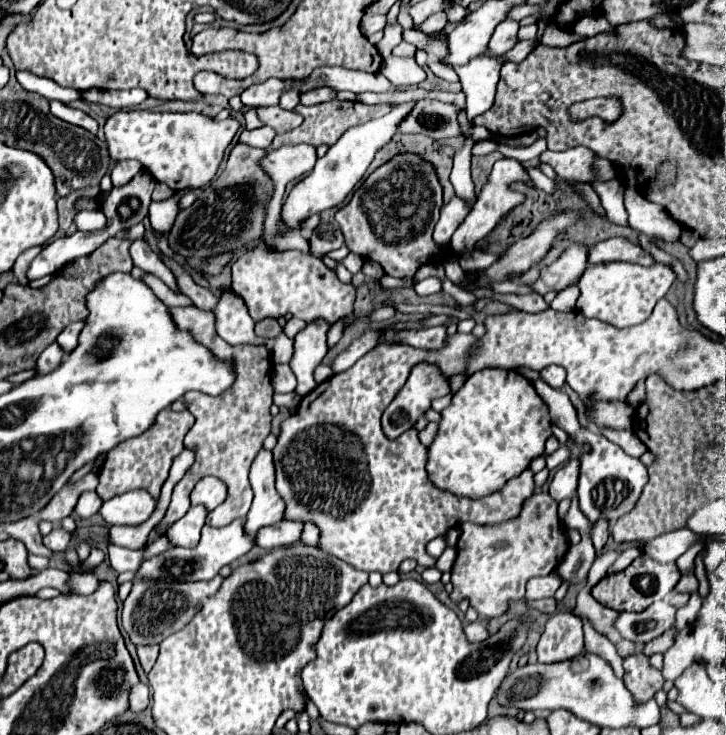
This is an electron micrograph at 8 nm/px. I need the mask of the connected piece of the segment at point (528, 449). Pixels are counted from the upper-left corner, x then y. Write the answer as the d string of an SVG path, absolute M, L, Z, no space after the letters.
M485 368L465 380L465 384L453 392L451 406L441 412L439 430L433 444L427 448L427 474L431 484L443 492L465 498L483 498L491 492L503 490L507 480L527 470L531 460L543 456L545 442L551 436L551 416L547 404L535 392L533 384L515 370Z

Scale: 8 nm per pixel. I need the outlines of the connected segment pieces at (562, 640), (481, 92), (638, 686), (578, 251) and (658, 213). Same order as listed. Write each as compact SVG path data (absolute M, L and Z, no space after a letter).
M557 612L549 616L545 630L537 644L537 656L541 664L555 664L581 656L583 650L583 628L581 620L573 614Z
M477 56L469 60L465 66L453 66L453 64L449 66L459 76L461 88L467 96L467 108L465 108L467 122L469 126L473 126L475 116L481 116L493 104L495 82L499 80L499 70L503 62L493 56Z
M643 654L629 656L623 662L625 668L625 686L635 696L637 702L647 702L653 694L663 688L663 676L649 664L649 658Z
M569 246L553 264L541 268L539 278L531 284L531 290L545 296L551 290L563 290L575 280L581 278L581 274L587 268L587 248L585 246Z
M631 186L625 188L624 206L629 225L633 229L665 243L679 240L681 226L663 207L650 202Z

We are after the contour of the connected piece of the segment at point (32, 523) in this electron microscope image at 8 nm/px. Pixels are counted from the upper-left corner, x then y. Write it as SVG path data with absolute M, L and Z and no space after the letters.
M23 518L23 520L17 520L17 522L11 522L11 524L1 524L3 530L15 538L15 540L21 540L29 552L33 554L39 554L39 556L45 556L49 558L51 556L51 550L47 550L43 546L43 542L39 542L39 528L37 528L37 520L35 518Z

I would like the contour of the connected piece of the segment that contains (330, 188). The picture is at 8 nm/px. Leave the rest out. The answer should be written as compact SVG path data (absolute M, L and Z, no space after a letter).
M405 102L405 104L397 104L391 108L389 114L365 122L361 126L353 126L349 128L335 146L331 146L327 150L327 154L317 160L313 172L301 180L299 184L295 184L295 188L289 192L287 200L283 202L283 210L281 210L281 222L285 224L285 228L301 228L301 222L307 220L313 214L319 214L327 208L333 208L337 204L343 202L343 198L355 188L355 184L363 178L363 174L367 172L369 164L373 162L377 150L381 150L399 130L399 124L405 120L405 116L411 112L411 108L415 106L415 102Z

